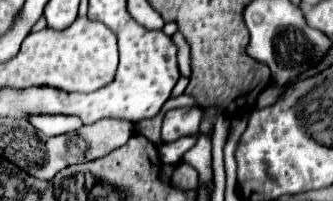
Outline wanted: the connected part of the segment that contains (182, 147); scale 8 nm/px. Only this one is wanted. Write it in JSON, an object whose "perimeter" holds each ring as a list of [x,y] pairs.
{"perimeter":[[[191,136],[191,138],[179,138],[177,142],[169,142],[169,144],[161,144],[159,146],[159,156],[161,156],[161,162],[165,166],[177,166],[181,160],[183,160],[183,154],[187,150],[191,150],[197,142],[197,136]]]}

